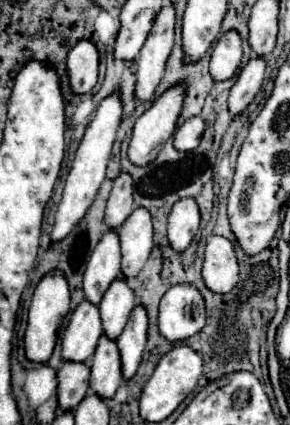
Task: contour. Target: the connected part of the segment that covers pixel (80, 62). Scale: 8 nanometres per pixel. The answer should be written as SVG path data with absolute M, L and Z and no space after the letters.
M80 40L68 54L66 72L74 94L86 94L98 80L98 50L90 40Z

